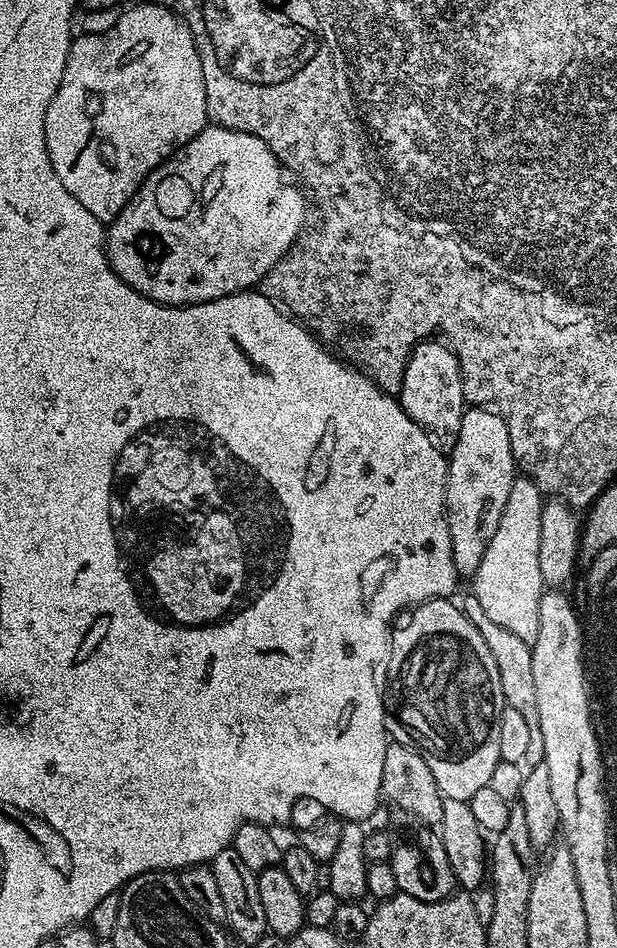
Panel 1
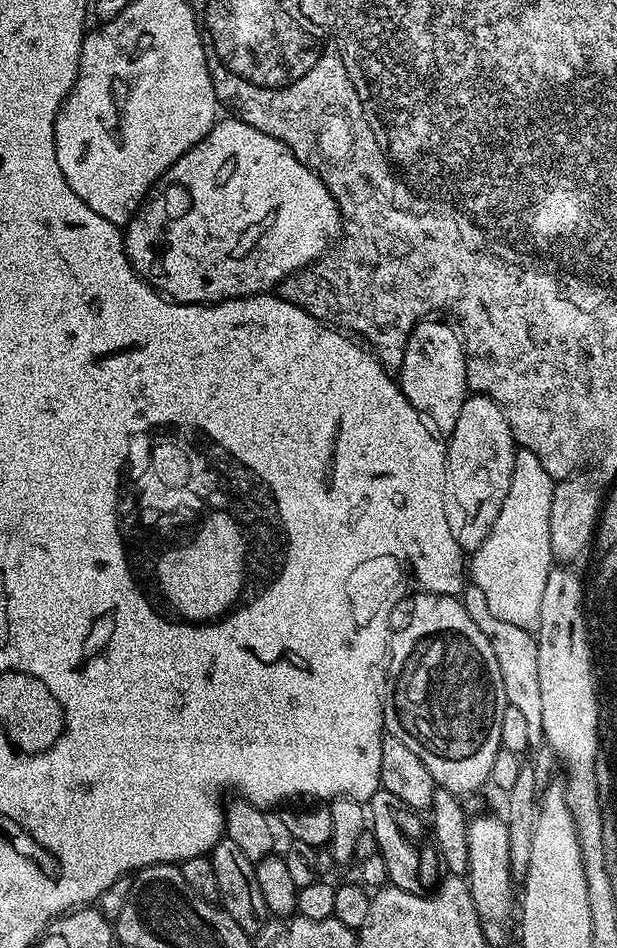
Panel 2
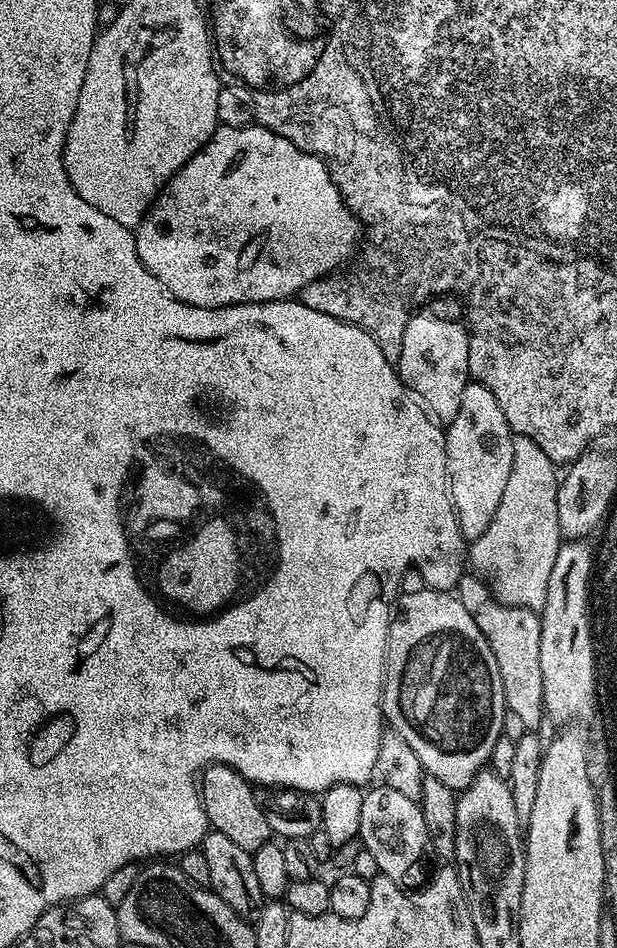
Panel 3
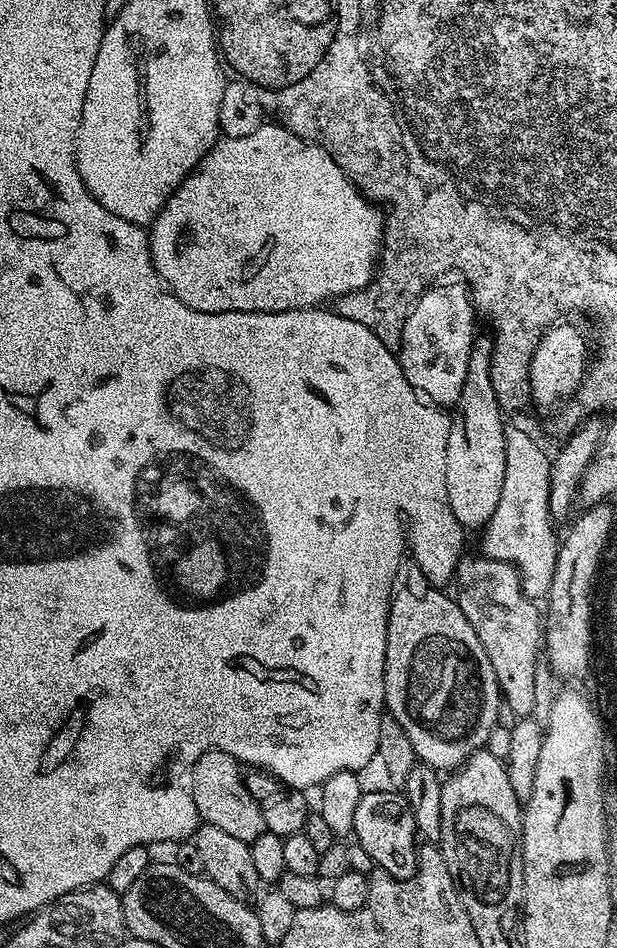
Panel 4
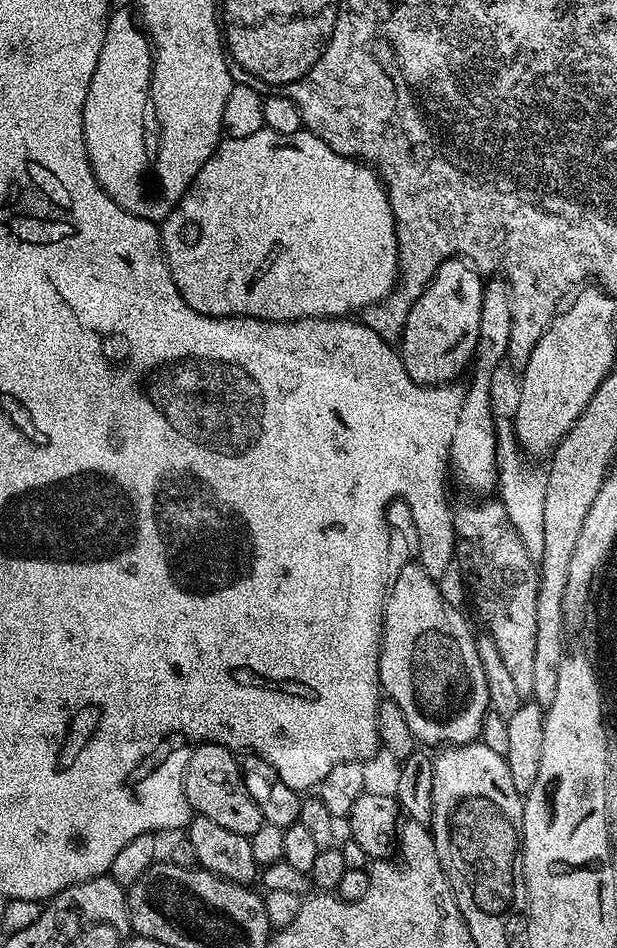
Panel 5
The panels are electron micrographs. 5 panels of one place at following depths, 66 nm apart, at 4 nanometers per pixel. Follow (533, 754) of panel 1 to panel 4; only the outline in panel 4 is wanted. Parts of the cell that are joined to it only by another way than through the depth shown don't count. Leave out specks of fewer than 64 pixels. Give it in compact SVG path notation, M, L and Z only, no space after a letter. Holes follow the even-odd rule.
M483 554L476 557L465 555L456 567L455 584L456 605L462 614L466 614L466 622L474 626L474 634L478 634L482 650L486 650L486 658L490 658L490 666L494 666L503 701L514 710L517 718L531 717L535 704L536 673L542 668L540 656L542 660L545 625L537 601L531 600L524 592L520 571L512 564L489 560Z

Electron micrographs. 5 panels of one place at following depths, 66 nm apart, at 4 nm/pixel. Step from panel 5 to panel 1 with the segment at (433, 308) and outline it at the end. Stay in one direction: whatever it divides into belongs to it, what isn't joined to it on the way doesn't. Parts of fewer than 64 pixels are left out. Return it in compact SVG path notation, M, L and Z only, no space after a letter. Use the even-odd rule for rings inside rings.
M443 339L419 340L412 347L398 399L402 410L406 410L414 422L421 424L441 449L450 450L456 445L458 430L462 430L466 401L460 377L460 360Z

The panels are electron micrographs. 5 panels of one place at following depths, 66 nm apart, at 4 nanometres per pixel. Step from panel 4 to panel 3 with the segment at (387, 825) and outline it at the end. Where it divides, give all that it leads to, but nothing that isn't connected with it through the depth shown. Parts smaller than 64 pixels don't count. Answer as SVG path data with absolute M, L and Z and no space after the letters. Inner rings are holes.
M369 787L362 798L359 838L363 844L363 851L369 852L374 862L378 862L381 876L390 878L399 888L415 890L430 876L428 831L420 813L419 803L406 798L406 794L401 794L399 790L375 787Z

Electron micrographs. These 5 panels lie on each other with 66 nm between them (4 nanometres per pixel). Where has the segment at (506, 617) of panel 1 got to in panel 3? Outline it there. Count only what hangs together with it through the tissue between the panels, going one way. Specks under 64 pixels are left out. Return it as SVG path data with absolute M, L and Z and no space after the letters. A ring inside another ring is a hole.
M516 436L512 442L514 462L510 462L510 479L506 482L506 491L502 493L502 502L498 502L498 510L494 510L494 518L490 526L479 536L471 541L466 556L477 573L490 582L492 593L497 600L515 608L530 608L540 610L546 602L546 590L549 585L550 570L553 569L562 537L558 524L558 479L557 465L534 442L525 436Z

